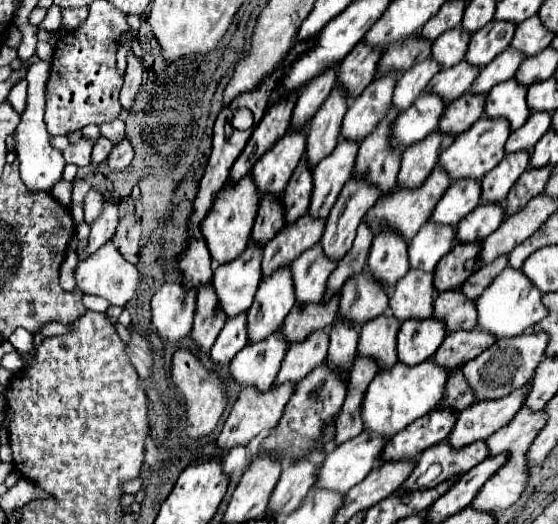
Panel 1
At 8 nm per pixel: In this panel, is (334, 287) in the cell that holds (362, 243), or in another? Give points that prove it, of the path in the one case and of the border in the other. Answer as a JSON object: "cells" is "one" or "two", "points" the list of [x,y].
{"cells":"one","points":[[346,265]]}

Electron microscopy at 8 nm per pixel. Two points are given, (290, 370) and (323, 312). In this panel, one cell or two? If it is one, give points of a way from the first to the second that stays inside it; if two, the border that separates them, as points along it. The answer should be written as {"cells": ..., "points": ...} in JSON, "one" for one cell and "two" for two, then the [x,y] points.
{"cells":"two","points":[[288,345],[304,342],[311,334],[313,334],[313,332],[318,332],[319,330],[328,330]]}

